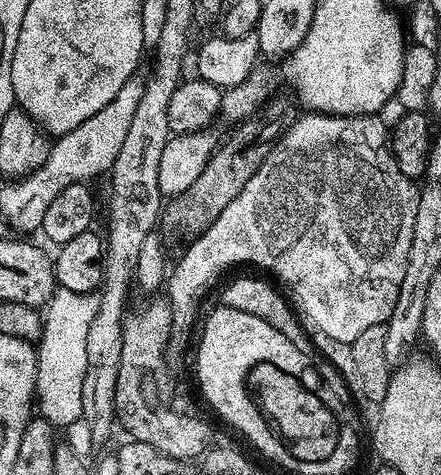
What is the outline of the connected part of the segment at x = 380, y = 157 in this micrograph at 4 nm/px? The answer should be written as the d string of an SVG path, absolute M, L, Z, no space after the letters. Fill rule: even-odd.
M302 114L298 121L291 123L283 131L277 144L271 148L268 158L252 174L252 179L248 181L248 186L240 190L240 194L231 204L224 209L224 214L208 226L193 241L194 244L178 260L178 265L171 267L168 272L168 299L170 301L170 314L172 324L175 329L186 328L194 320L194 315L198 312L198 307L202 304L202 295L214 284L214 279L221 272L226 272L229 268L234 268L237 264L255 264L258 268L267 268L270 272L275 272L284 283L290 287L289 295L296 305L297 311L303 317L316 326L324 329L324 334L329 334L331 338L336 338L336 342L351 344L355 338L368 326L385 324L389 320L392 310L396 306L396 298L400 295L400 281L404 279L404 270L408 266L408 249L412 247L412 226L416 226L416 210L418 209L418 193L415 181L409 180L404 174L400 174L400 166L396 166L396 158L390 149L390 134L388 124L378 120L377 115L367 114L364 116L327 116L325 114Z

